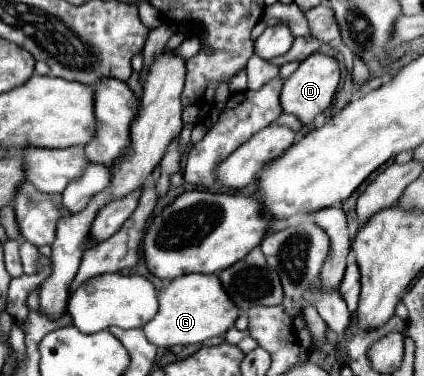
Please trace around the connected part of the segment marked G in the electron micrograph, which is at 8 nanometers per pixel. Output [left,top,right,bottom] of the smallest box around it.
[142,273,238,349]

